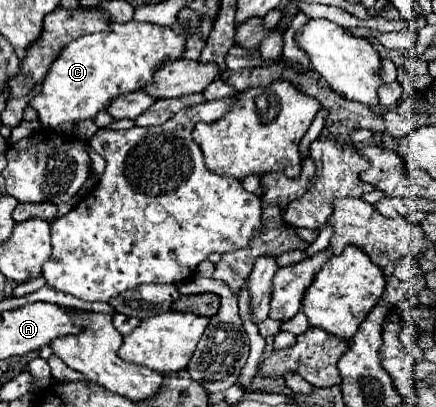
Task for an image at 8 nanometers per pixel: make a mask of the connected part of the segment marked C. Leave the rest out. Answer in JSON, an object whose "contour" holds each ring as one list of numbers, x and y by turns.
{"contour":[[130,20,124,24,112,22,110,30,106,30,106,32,80,36,80,38,72,40,68,46,64,46,60,56,52,62,48,74,44,76,44,80,40,84,40,92,28,104,38,112,38,120,44,128,56,128,64,122,90,120,96,112,106,110,112,98,140,90,142,86,146,86,162,62,178,60,178,58,182,58,182,52,184,52,184,36,176,34,168,26,136,22,136,20]]}

